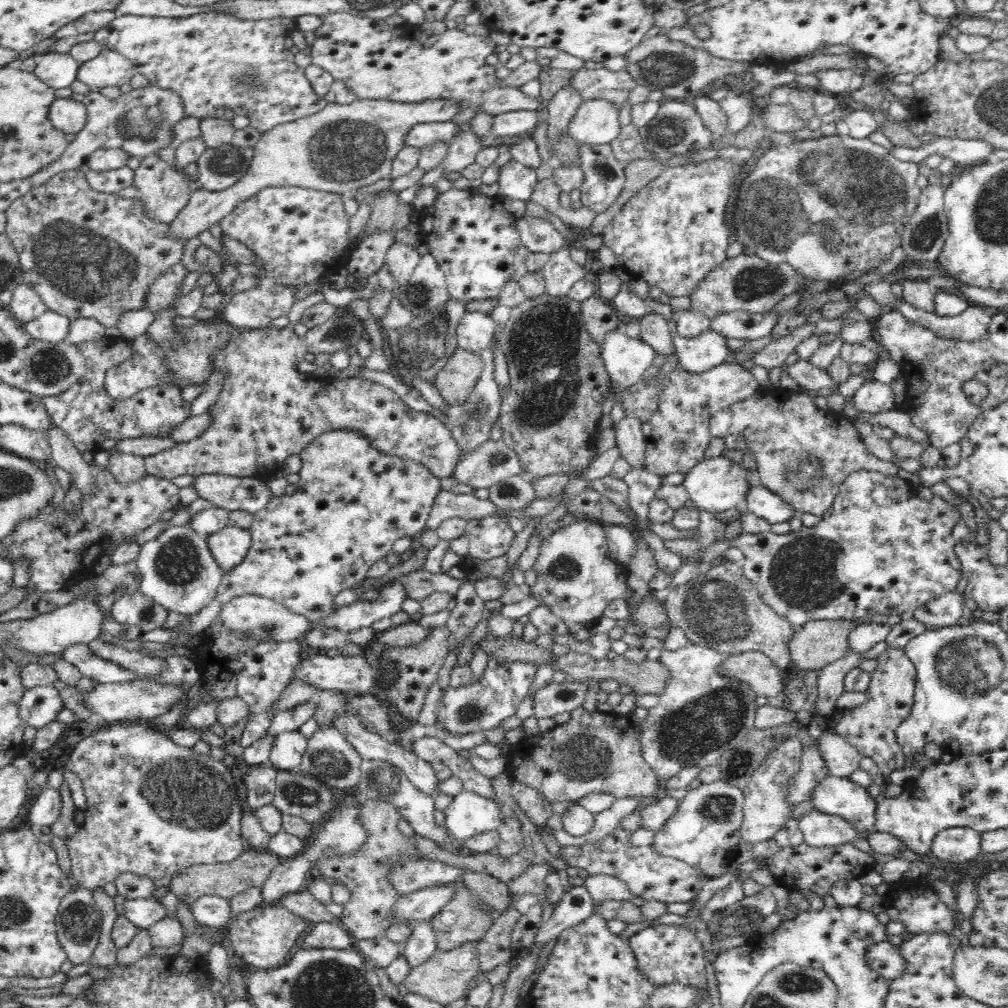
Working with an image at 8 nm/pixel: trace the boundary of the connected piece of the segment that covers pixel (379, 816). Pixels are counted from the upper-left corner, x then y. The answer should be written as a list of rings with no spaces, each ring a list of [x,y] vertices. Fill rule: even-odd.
[[[366,799],[360,803],[360,814],[358,814],[358,817],[360,817],[360,825],[368,833],[365,844],[355,852],[346,852],[345,854],[325,853],[318,858],[316,868],[320,874],[334,879],[336,882],[341,882],[351,890],[351,898],[344,904],[344,912],[339,920],[339,924],[349,932],[350,936],[359,941],[383,934],[384,930],[391,923],[393,908],[396,906],[397,899],[404,894],[394,888],[389,876],[392,871],[414,862],[414,858],[418,858],[419,852],[414,838],[406,836],[398,829],[398,821],[402,816],[394,803],[387,800]]]

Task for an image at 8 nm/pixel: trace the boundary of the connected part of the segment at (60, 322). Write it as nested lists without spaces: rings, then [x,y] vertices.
[[[47,311],[25,323],[25,329],[36,340],[56,343],[66,340],[71,321],[67,316]]]

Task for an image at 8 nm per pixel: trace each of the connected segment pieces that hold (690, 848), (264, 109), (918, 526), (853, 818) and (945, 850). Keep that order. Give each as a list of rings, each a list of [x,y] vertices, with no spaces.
[[[718,780],[700,784],[679,800],[676,812],[668,822],[655,832],[652,847],[665,858],[674,858],[688,863],[707,879],[722,876],[738,855],[742,842],[740,829],[744,820],[745,798],[743,790]]]
[[[210,5],[210,10],[206,12],[176,18],[133,14],[117,16],[95,32],[93,40],[103,49],[118,52],[128,58],[135,71],[143,74],[150,85],[176,93],[182,99],[184,117],[232,119],[246,115],[250,117],[252,128],[265,133],[279,124],[316,114],[328,104],[323,96],[315,93],[306,78],[305,70],[296,65],[295,56],[285,48],[286,38],[297,29],[296,26],[294,19],[284,16],[242,20],[227,10],[217,10]]]
[[[859,470],[848,475],[848,478],[842,483],[840,494],[836,495],[833,506],[825,512],[824,520],[815,527],[803,526],[798,531],[789,531],[787,534],[776,534],[770,531],[764,531],[760,534],[746,534],[734,539],[730,539],[732,546],[740,548],[744,559],[741,563],[744,569],[744,576],[749,578],[756,588],[762,594],[764,602],[768,603],[781,617],[786,618],[795,631],[799,631],[804,623],[810,621],[858,621],[859,618],[870,618],[875,614],[885,614],[886,616],[900,615],[902,612],[916,610],[929,600],[940,598],[943,594],[948,594],[956,590],[958,580],[960,580],[962,571],[958,557],[954,554],[954,544],[957,543],[952,538],[952,528],[960,520],[960,512],[955,510],[953,504],[949,504],[938,497],[934,497],[932,504],[926,500],[920,500],[914,496],[910,484],[900,478],[900,486],[896,484],[896,477],[878,473],[876,471]]]
[[[828,776],[812,792],[810,800],[814,809],[822,813],[840,815],[859,830],[859,838],[866,839],[874,832],[876,801],[867,790],[849,779]]]
[[[970,827],[941,830],[932,846],[934,859],[940,862],[965,863],[982,854],[981,833]]]

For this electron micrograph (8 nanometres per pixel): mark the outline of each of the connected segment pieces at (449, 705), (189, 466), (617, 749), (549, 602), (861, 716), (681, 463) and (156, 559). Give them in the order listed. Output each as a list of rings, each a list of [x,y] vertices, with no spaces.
[[[494,652],[489,657],[480,680],[473,680],[469,685],[452,687],[443,692],[438,708],[438,722],[458,737],[495,728],[516,714],[520,704],[529,695],[528,690],[538,667],[529,660],[508,660]]]
[[[290,324],[283,329],[270,326],[263,329],[242,332],[236,336],[234,340],[229,341],[226,346],[223,346],[222,349],[219,349],[218,352],[214,354],[214,366],[211,369],[210,376],[216,375],[219,371],[226,371],[226,377],[217,400],[208,408],[210,411],[211,424],[208,425],[208,428],[204,430],[204,433],[200,434],[199,437],[189,440],[188,442],[177,442],[172,446],[172,448],[166,448],[166,450],[158,451],[152,456],[143,457],[147,474],[167,479],[176,478],[176,476],[182,476],[182,474],[189,474],[193,477],[200,476],[200,474],[223,474],[240,478],[258,476],[260,479],[267,481],[275,473],[281,470],[283,462],[287,461],[288,456],[292,456],[292,454],[296,453],[301,454],[313,439],[318,438],[318,436],[324,434],[325,431],[348,428],[351,431],[358,431],[364,434],[368,439],[370,439],[376,449],[383,452],[385,455],[397,455],[403,459],[412,459],[414,462],[427,466],[428,469],[430,469],[430,472],[433,475],[436,475],[439,479],[452,476],[454,468],[459,460],[460,447],[458,446],[457,440],[452,436],[451,429],[448,426],[444,425],[433,415],[426,412],[413,412],[404,401],[398,397],[398,394],[394,390],[380,383],[371,382],[370,380],[360,380],[360,378],[357,377],[338,380],[333,379],[331,376],[326,376],[326,378],[320,382],[319,378],[312,374],[302,374],[302,372],[297,368],[297,365],[305,360],[307,353],[308,347],[306,346],[305,336],[298,334],[294,329],[293,324]]]
[[[577,709],[571,713],[569,722],[535,737],[526,735],[511,747],[507,769],[511,778],[532,786],[552,804],[564,800],[576,802],[596,792],[612,794],[616,799],[637,797],[642,804],[651,801],[658,790],[659,779],[643,760],[634,722],[613,712]]]
[[[582,520],[554,530],[543,540],[533,568],[537,572],[533,596],[567,622],[571,630],[569,634],[578,632],[580,628],[589,628],[617,598],[626,599],[630,610],[634,610],[634,590],[626,584],[626,566],[610,560],[607,536],[598,522]]]
[[[888,645],[876,658],[877,665],[871,673],[871,680],[865,694],[865,702],[859,707],[841,708],[841,718],[832,728],[834,734],[838,734],[846,740],[862,757],[870,757],[876,762],[882,774],[887,777],[894,770],[904,769],[905,755],[896,739],[898,725],[900,725],[912,711],[916,686],[917,670],[911,659],[905,653],[904,648]]]
[[[725,362],[701,374],[680,370],[669,377],[661,377],[661,403],[649,418],[652,433],[647,438],[645,468],[662,478],[675,472],[688,474],[693,466],[706,459],[705,452],[711,440],[709,422],[720,410],[750,398],[759,385],[751,370]]]
[[[190,524],[170,526],[147,541],[135,562],[142,575],[139,590],[169,612],[198,614],[217,595],[224,570],[209,550],[207,537],[198,534]]]

